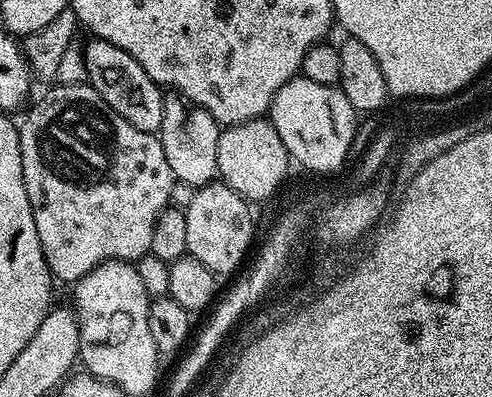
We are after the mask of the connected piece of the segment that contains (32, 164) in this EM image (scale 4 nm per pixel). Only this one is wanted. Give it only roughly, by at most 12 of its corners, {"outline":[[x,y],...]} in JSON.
{"outline":[[89,83],[19,125],[56,282],[148,256],[177,185]]}

